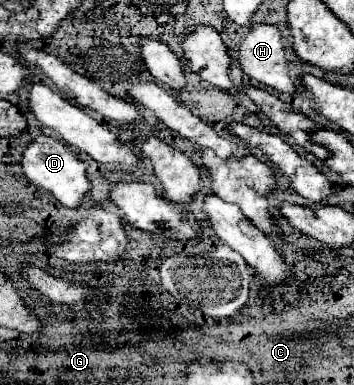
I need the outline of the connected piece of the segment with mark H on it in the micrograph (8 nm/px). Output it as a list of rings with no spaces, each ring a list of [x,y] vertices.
[[[255,24],[251,30],[245,32],[245,38],[241,40],[241,46],[239,46],[239,64],[243,68],[243,72],[247,76],[251,76],[253,80],[277,90],[277,92],[283,92],[283,94],[295,94],[297,92],[297,86],[295,82],[289,78],[287,74],[287,56],[285,56],[285,46],[283,46],[283,40],[281,40],[281,34],[275,26],[269,26],[269,24]]]

